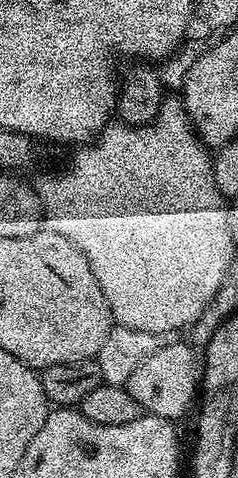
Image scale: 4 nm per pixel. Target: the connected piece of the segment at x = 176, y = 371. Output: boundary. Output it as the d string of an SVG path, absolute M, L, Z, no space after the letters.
M165 342L156 352L142 357L136 363L139 365L132 370L131 377L125 380L125 387L129 390L129 394L133 394L133 398L137 398L139 407L144 413L160 416L162 420L178 421L178 416L183 416L190 410L191 403L193 403L193 408L201 392L201 360L200 357L198 360L195 356L198 356L196 349L192 348L190 343L171 344L171 342Z

